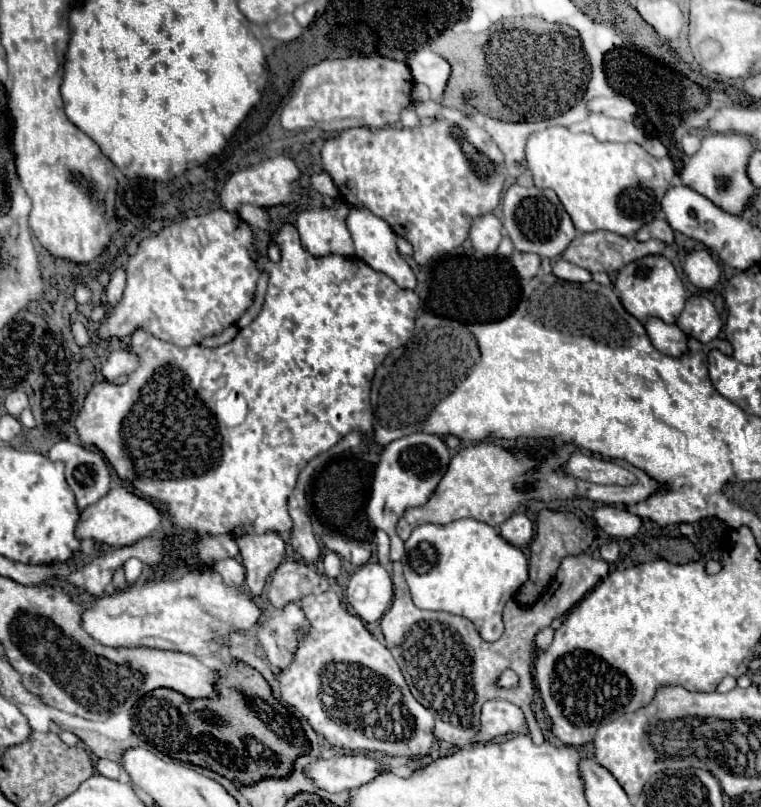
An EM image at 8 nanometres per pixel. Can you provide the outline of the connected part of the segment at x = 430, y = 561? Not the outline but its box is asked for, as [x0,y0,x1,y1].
[401,518,529,642]

